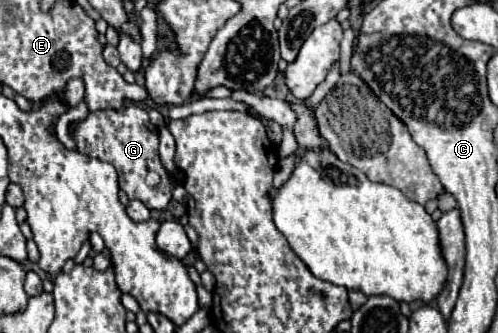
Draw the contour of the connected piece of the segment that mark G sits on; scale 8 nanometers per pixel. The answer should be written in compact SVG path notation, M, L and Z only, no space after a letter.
M129 105L123 111L103 109L87 115L85 121L79 121L75 125L77 131L73 133L73 139L77 143L79 153L111 163L117 169L119 187L127 193L129 199L139 199L149 209L157 211L163 211L169 205L173 191L173 175L163 167L159 159L159 133L157 127L149 121L145 109L137 105Z

